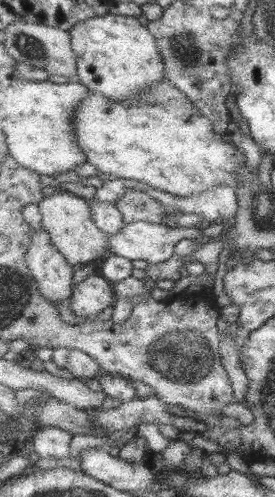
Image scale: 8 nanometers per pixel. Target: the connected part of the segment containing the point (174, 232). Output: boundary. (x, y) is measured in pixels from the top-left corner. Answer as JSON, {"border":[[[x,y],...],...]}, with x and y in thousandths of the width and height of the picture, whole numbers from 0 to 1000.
{"border":[[[505,445],[480,449],[455,449],[447,459],[418,471],[404,473],[396,483],[396,507],[433,517],[462,519],[469,523],[516,523],[542,531],[571,533],[596,531],[644,513],[636,495],[658,483],[698,483],[731,479],[731,461],[713,457],[651,457],[651,455],[600,455],[593,451],[556,451],[553,447]]]}

